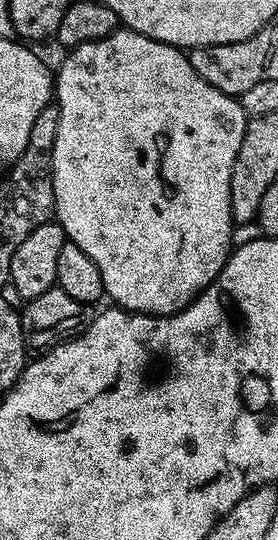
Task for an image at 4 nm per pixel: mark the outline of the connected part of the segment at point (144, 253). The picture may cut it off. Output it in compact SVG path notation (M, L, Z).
M118 29L99 41L91 41L90 43L84 43L72 48L66 55L69 56L62 61L61 68L56 68L55 71L55 102L59 109L59 133L55 137L55 149L53 150L53 188L55 189L56 222L60 223L61 228L65 230L66 240L79 245L79 249L83 249L83 253L87 253L87 257L91 257L91 261L95 261L95 266L97 266L99 274L103 277L105 295L108 298L113 298L112 302L120 307L122 311L135 311L139 315L160 315L162 317L179 313L187 305L191 305L194 299L206 287L212 285L215 277L223 269L223 265L229 260L231 248L234 246L233 228L235 224L233 222L233 214L231 213L231 169L235 169L235 157L239 157L239 144L243 142L243 133L245 132L247 122L245 111L241 108L240 98L215 89L215 85L207 85L207 81L203 81L203 77L199 77L199 73L195 73L195 69L191 69L189 56L182 48L160 43L151 37L139 34L137 31Z

